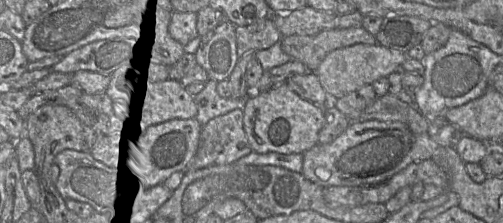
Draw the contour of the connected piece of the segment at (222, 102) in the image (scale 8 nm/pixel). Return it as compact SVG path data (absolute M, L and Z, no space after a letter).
M210 79L204 89L193 96L197 104L196 120L204 126L211 119L235 109L242 109L246 99L223 98L217 91L217 81Z

